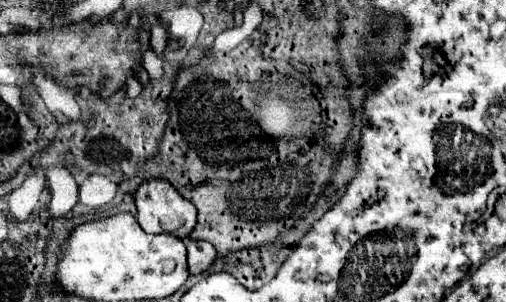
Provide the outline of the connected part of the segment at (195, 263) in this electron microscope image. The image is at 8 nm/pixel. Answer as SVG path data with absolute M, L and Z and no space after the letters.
M188 240L186 248L188 248L188 270L190 270L190 274L206 272L214 264L214 260L218 258L216 248L210 242Z

